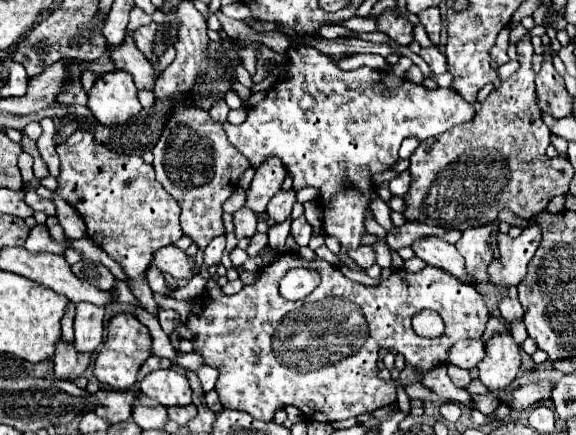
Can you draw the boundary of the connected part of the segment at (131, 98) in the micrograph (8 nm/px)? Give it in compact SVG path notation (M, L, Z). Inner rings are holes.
M113 70L95 80L87 106L103 126L127 122L141 112L137 86L129 74Z

